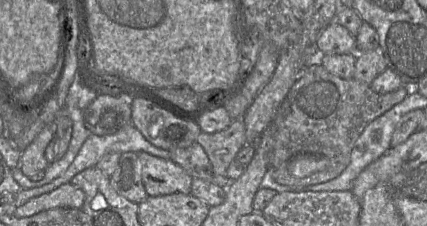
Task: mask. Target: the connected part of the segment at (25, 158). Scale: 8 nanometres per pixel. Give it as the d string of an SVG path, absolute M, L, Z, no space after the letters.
M55 123L46 125L20 156L19 168L28 178L36 171L46 170L49 163L45 157L48 144L55 137Z

